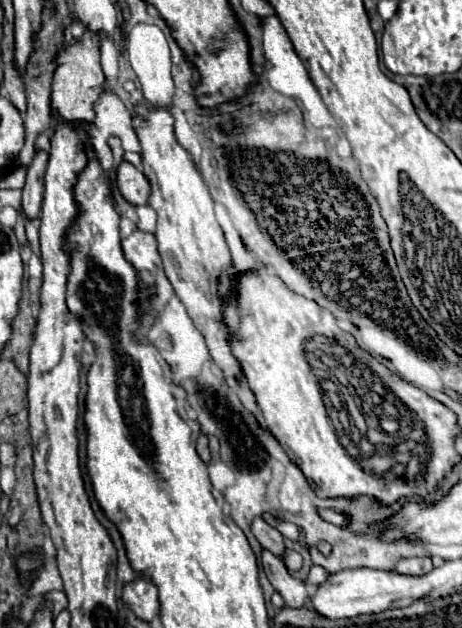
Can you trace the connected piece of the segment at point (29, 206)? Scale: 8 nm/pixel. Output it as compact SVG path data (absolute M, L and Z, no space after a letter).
M39 151L29 165L27 181L23 187L23 213L27 219L37 219L41 213L41 201L43 201L43 175L47 167L47 153Z

